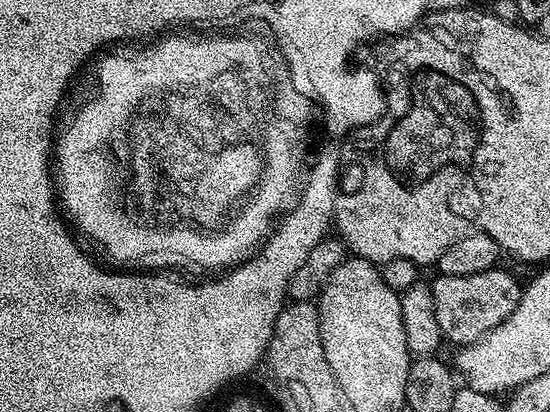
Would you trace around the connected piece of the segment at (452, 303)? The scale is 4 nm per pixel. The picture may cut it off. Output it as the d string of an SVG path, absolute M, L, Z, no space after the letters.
M503 267L478 271L478 275L446 275L440 273L430 281L434 295L434 312L438 314L440 336L455 347L474 343L486 331L494 331L498 323L510 319L522 292L521 282L516 282Z

